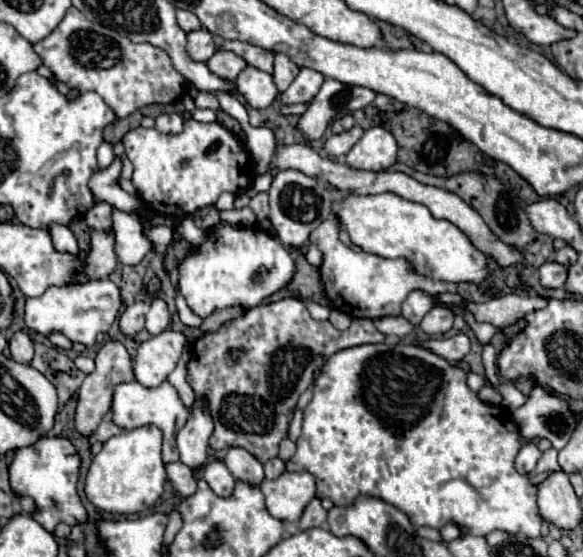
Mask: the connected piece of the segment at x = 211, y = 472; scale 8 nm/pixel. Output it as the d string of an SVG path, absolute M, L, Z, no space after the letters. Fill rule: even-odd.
M213 460L213 462L205 464L201 476L207 480L207 484L211 486L211 490L217 496L229 496L233 492L235 478L231 476L231 472L227 470L227 466L221 460Z

